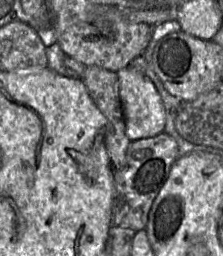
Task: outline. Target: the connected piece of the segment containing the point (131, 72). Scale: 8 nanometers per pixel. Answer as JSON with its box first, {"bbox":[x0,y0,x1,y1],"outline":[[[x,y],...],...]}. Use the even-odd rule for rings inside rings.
{"bbox":[117,65,166,141],"outline":[[[129,65],[117,73],[126,135],[130,141],[164,132],[166,110],[154,83],[143,72]]]}

